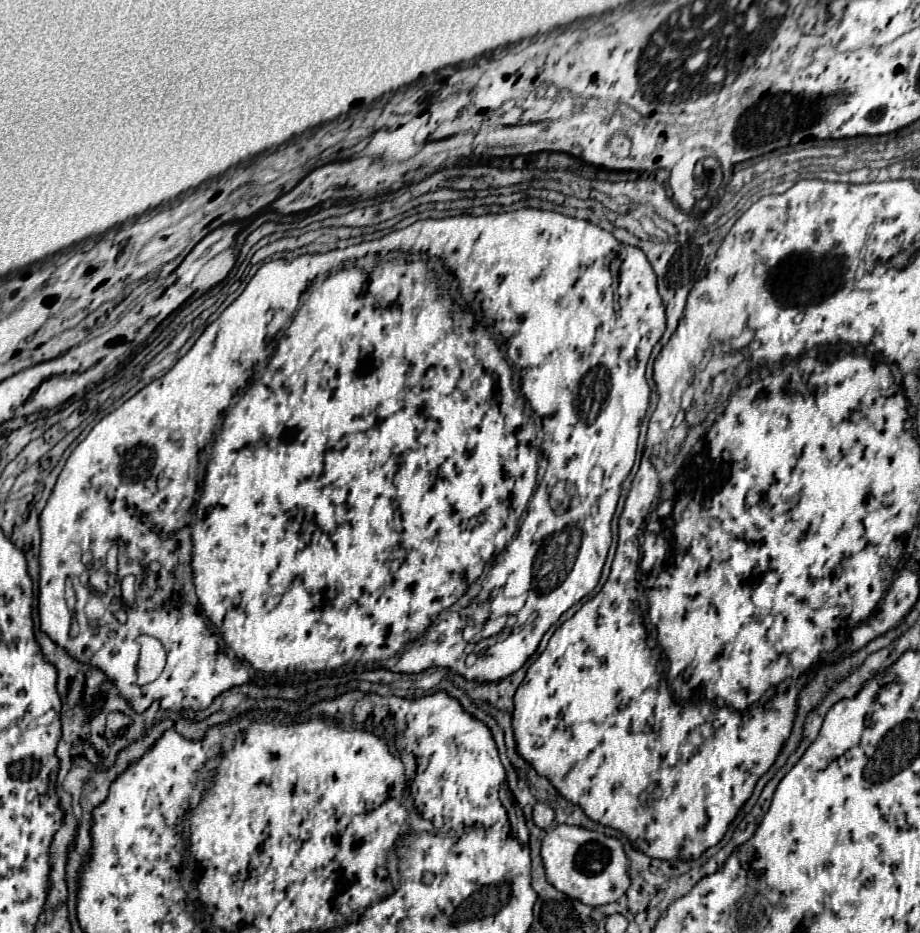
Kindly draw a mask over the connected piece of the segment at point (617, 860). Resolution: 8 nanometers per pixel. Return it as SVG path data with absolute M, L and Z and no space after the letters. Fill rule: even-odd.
M554 825L542 841L546 879L562 893L586 905L600 907L618 901L630 887L628 857L618 839L574 825Z

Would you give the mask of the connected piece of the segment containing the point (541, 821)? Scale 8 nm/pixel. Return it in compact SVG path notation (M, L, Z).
M536 803L534 805L534 823L542 829L548 829L554 821L554 809L546 803Z

